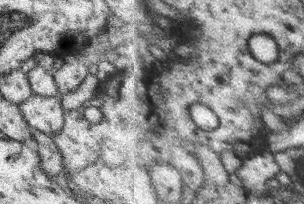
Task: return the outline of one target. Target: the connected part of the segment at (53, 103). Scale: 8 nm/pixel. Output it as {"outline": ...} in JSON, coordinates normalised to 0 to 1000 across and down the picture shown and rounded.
{"outline":[[[109,461],[63,515],[63,534],[99,632],[118,627],[158,662],[207,632],[217,544],[201,515],[201,466],[151,480]]]}

